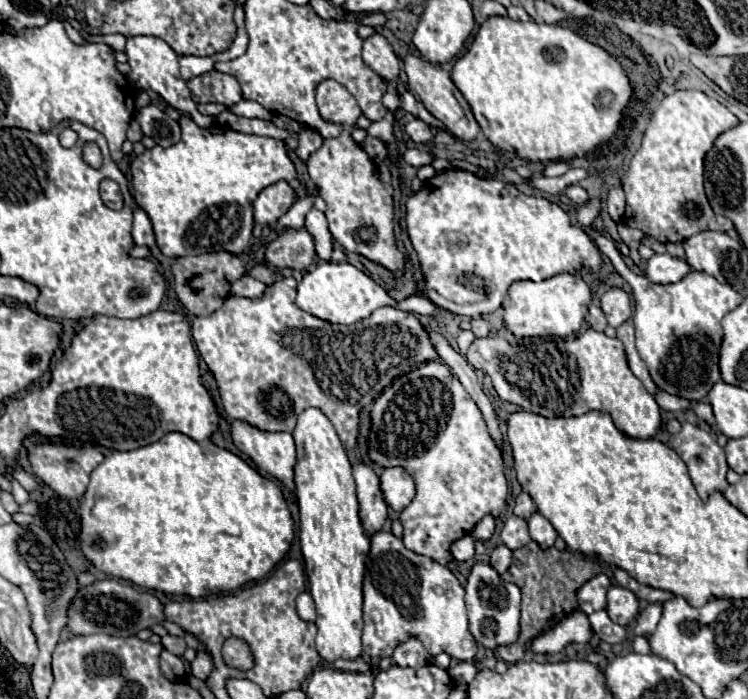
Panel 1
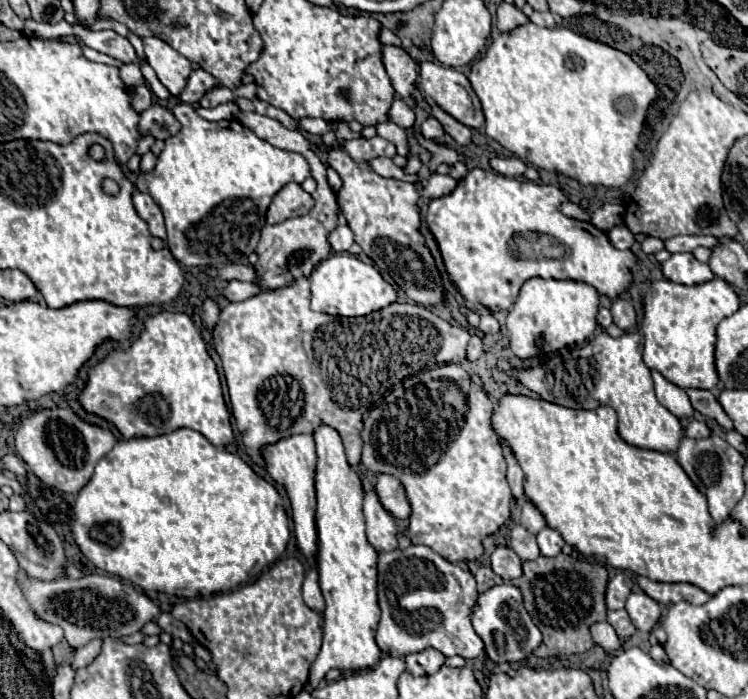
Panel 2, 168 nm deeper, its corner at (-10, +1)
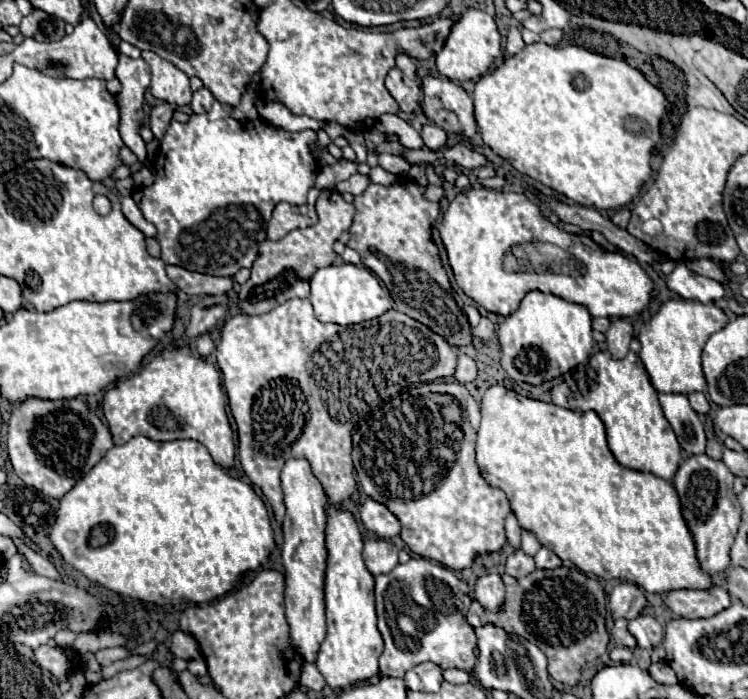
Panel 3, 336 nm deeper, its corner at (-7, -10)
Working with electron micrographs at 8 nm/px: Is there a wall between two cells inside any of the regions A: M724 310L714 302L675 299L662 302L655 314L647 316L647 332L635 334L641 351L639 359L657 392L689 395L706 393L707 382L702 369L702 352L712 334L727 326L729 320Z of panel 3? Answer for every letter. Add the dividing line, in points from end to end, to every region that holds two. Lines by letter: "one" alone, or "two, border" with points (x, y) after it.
A: one

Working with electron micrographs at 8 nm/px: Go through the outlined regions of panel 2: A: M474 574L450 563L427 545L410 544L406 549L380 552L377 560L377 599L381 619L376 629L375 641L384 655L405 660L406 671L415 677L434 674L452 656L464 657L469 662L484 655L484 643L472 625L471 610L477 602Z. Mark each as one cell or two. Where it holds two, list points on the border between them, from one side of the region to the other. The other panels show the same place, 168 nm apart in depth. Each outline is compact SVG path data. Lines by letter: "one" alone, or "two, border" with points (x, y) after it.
A: two, border (446, 658), (437, 649), (428, 647), (422, 651), (410, 653), (405, 659)

